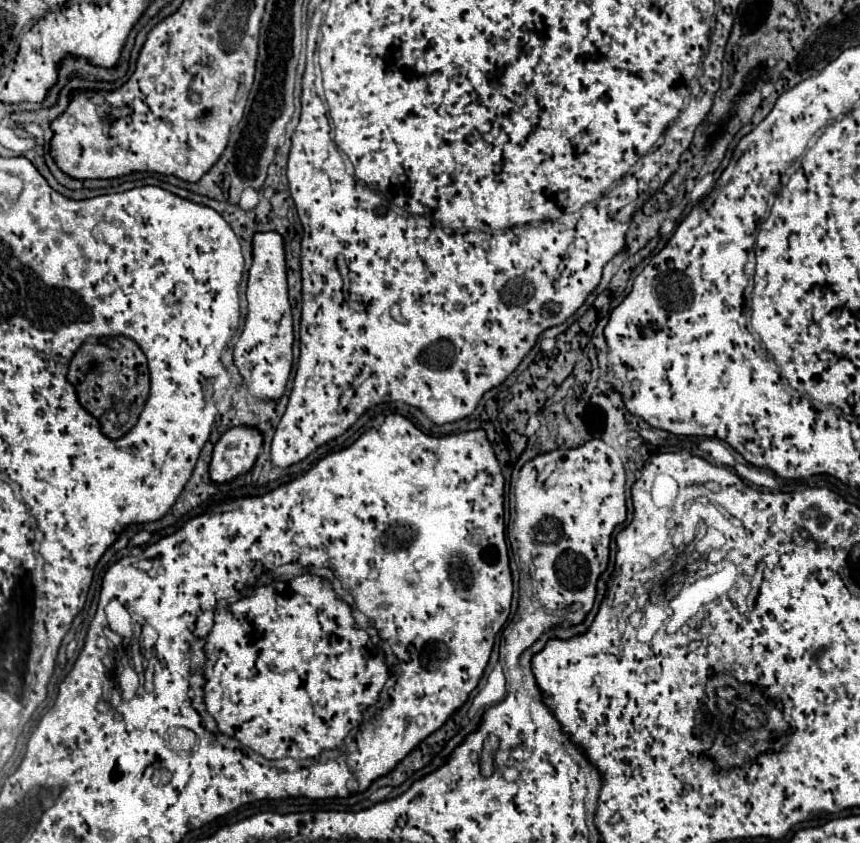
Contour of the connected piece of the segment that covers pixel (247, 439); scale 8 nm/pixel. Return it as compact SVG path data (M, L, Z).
M233 427L217 441L209 477L215 483L227 483L237 475L247 473L263 447L263 433L255 427Z

